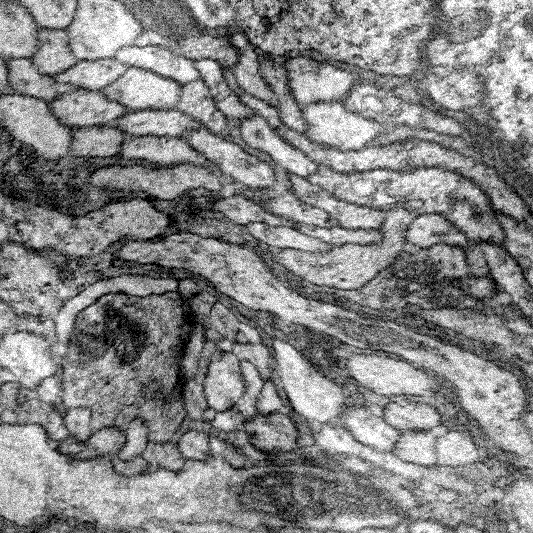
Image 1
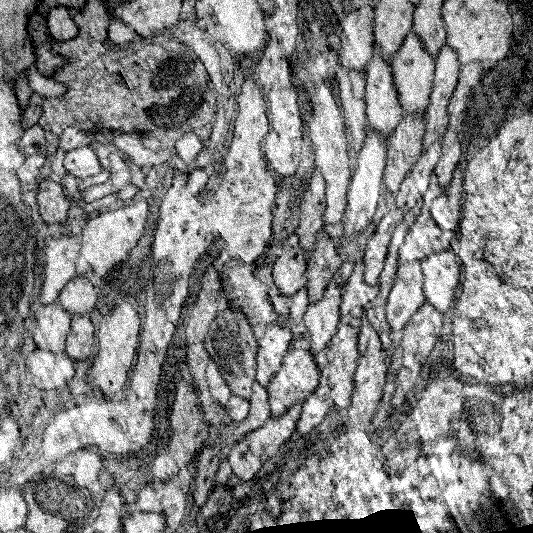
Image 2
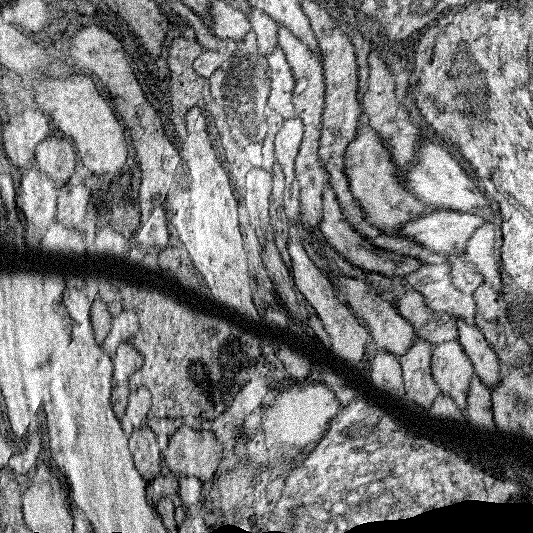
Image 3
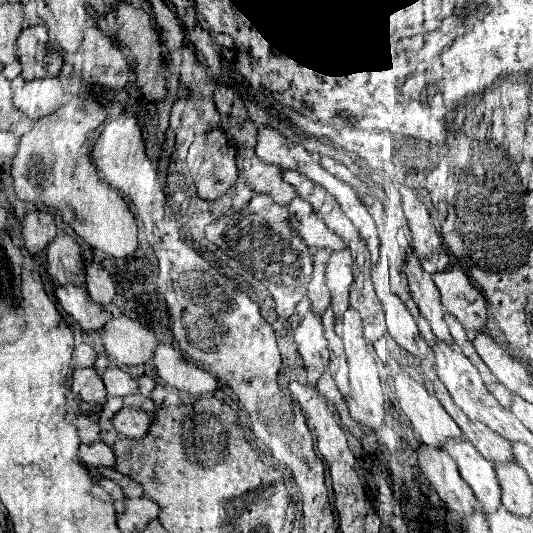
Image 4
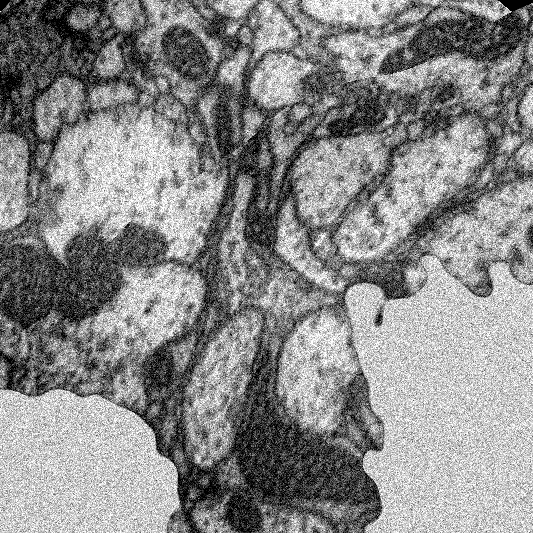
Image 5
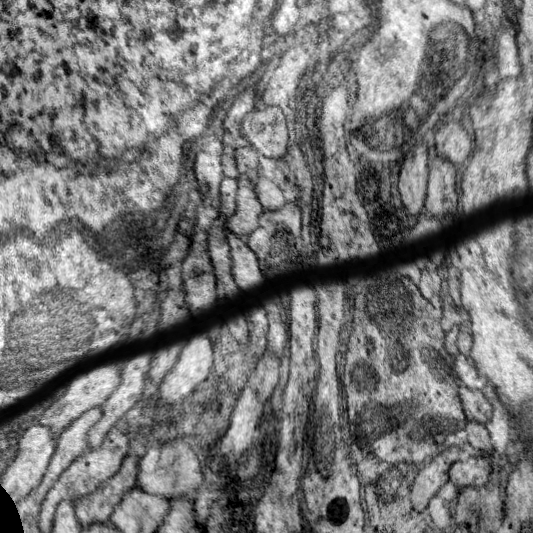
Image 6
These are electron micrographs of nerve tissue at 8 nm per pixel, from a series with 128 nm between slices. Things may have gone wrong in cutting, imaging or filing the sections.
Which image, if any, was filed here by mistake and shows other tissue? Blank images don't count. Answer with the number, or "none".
5

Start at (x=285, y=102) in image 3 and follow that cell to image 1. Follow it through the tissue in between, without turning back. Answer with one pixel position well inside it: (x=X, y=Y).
(x=423, y=231)

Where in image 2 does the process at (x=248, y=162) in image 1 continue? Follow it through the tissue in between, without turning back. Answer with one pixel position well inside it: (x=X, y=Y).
(x=363, y=192)

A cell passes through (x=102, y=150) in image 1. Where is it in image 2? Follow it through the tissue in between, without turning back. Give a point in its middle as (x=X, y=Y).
(x=357, y=45)

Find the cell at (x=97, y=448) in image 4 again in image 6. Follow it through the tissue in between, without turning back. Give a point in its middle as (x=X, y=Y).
(x=451, y=314)

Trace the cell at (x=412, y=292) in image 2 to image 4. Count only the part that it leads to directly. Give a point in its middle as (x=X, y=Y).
(x=424, y=292)

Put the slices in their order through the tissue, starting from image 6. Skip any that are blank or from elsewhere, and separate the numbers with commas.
6, 4, 3, 2, 1

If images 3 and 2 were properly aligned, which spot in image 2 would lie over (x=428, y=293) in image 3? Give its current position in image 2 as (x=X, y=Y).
(x=410, y=159)

